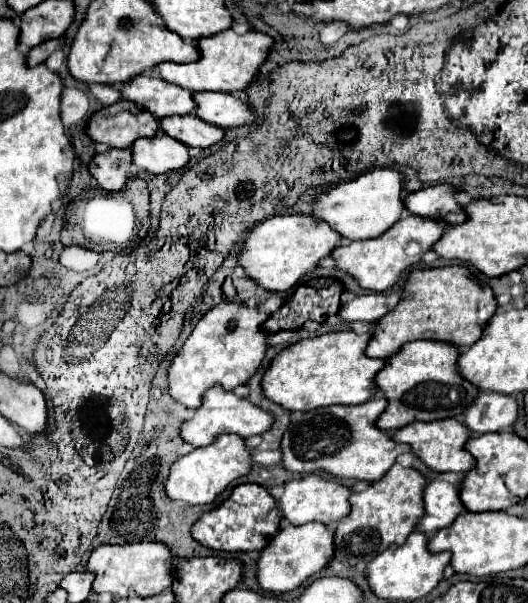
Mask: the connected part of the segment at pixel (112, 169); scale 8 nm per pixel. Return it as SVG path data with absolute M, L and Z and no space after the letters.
M109 149L105 153L97 153L89 163L89 169L105 191L121 191L129 179L131 165L131 149Z

